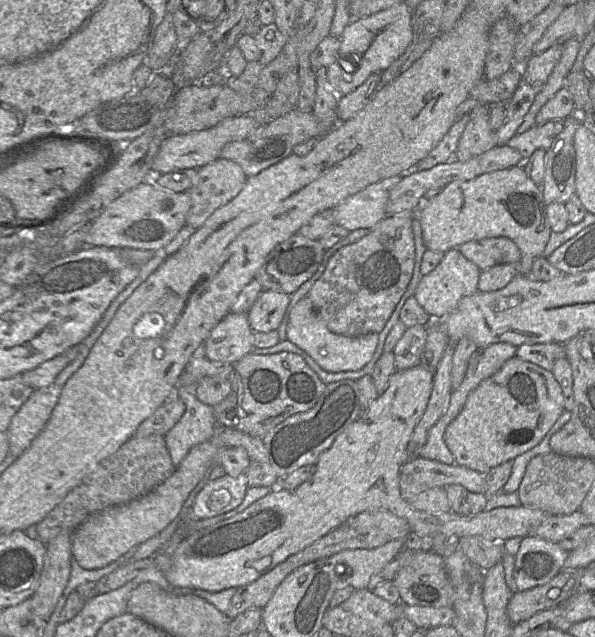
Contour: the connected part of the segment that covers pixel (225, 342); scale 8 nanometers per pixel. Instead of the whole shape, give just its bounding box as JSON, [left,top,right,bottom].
[204,312,254,365]

